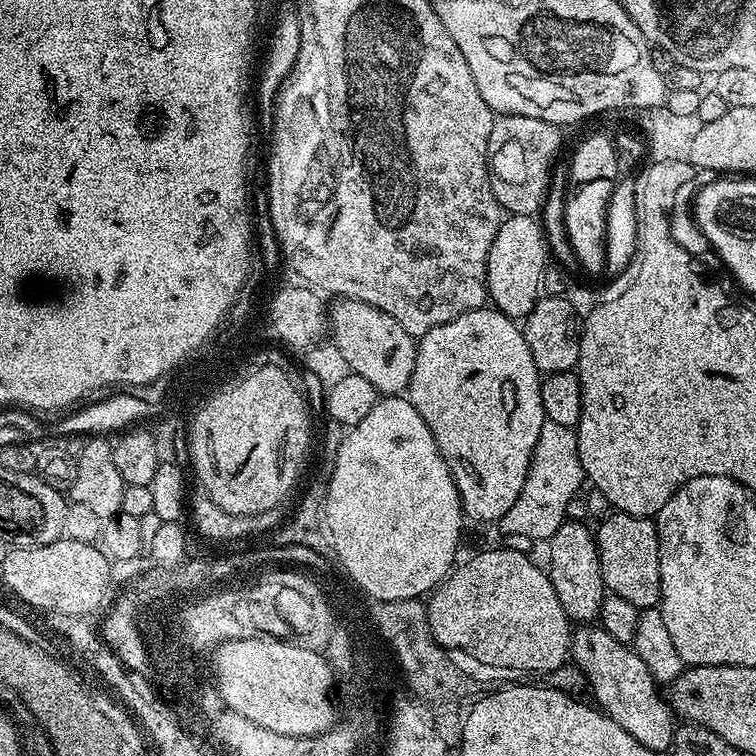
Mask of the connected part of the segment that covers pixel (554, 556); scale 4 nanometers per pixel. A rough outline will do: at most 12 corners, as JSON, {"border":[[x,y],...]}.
{"border":[[568,518],[546,571],[569,621],[599,621],[606,595],[596,538]]}

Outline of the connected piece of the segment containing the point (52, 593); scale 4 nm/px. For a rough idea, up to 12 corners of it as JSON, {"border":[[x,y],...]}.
{"border":[[61,538],[11,547],[24,599],[88,618],[113,595],[109,557]]}

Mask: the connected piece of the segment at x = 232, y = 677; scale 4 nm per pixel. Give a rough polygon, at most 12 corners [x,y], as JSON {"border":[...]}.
{"border":[[259,634],[211,653],[228,711],[283,736],[334,724],[327,659]]}

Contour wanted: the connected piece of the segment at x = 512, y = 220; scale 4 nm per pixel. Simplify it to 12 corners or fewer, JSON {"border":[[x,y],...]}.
{"border":[[509,215],[490,246],[488,300],[523,321],[550,253],[536,216]]}

